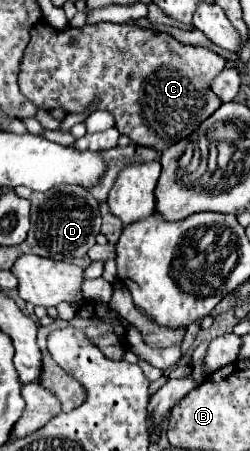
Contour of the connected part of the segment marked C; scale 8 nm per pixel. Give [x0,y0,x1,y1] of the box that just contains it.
[19,22,225,150]

